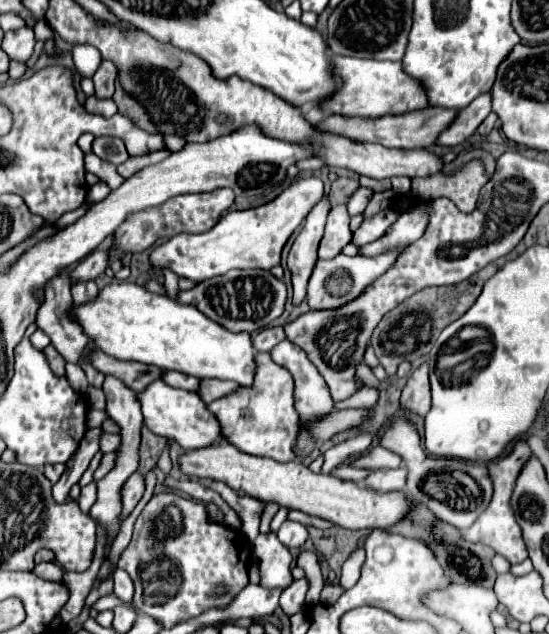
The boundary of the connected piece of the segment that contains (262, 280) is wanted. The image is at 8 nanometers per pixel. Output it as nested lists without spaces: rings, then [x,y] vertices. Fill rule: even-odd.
[[[229,270],[227,274],[199,282],[193,290],[179,292],[179,302],[195,306],[199,312],[229,332],[247,334],[255,334],[279,318],[283,314],[285,298],[287,288],[283,280],[277,280],[269,270]]]

